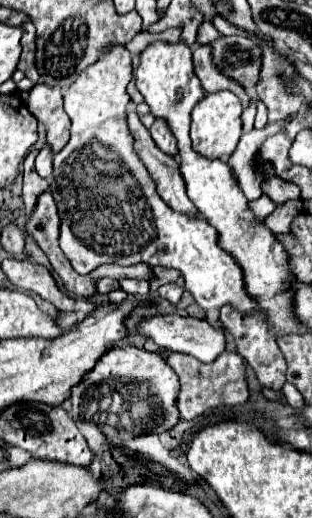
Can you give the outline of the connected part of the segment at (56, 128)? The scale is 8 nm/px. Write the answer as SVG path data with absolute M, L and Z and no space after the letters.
M42 83L36 85L30 91L26 105L30 113L38 117L40 123L46 125L46 131L48 131L46 145L56 155L68 143L68 133L70 133L70 119L62 107L60 87L48 87Z

